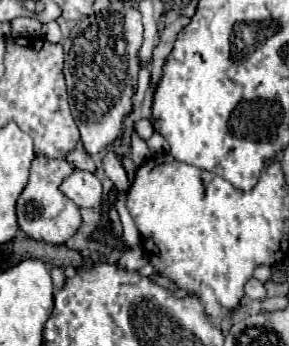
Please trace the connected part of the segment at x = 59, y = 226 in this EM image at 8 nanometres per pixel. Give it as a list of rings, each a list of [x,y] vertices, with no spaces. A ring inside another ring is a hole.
[[[46,156],[34,158],[30,168],[30,180],[16,202],[18,226],[28,238],[42,240],[48,244],[64,244],[68,238],[76,234],[76,230],[82,224],[80,208],[60,192],[62,180],[72,172],[74,172],[74,164],[70,164],[68,160],[52,160]]]

